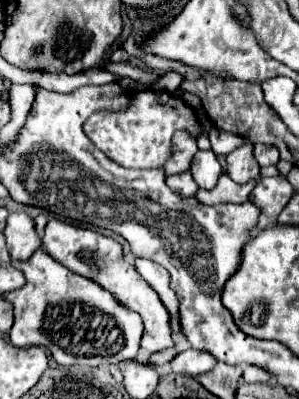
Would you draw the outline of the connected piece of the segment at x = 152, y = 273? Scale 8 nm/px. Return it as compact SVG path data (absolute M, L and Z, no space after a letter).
M136 258L134 266L140 272L140 276L144 276L144 280L148 280L152 284L152 288L158 292L160 300L164 302L164 306L168 308L168 312L172 316L174 334L180 334L178 316L176 316L176 294L170 290L170 276L168 276L168 272L160 264L144 260L144 258Z

